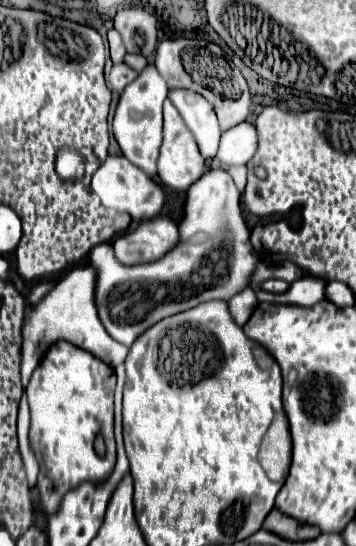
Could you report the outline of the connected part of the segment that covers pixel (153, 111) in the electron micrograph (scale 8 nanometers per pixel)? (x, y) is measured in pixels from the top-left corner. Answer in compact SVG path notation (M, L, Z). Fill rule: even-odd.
M148 65L120 95L116 115L112 121L112 133L122 149L122 155L138 165L146 175L156 177L156 159L162 143L162 103L166 99L168 85L154 65Z

